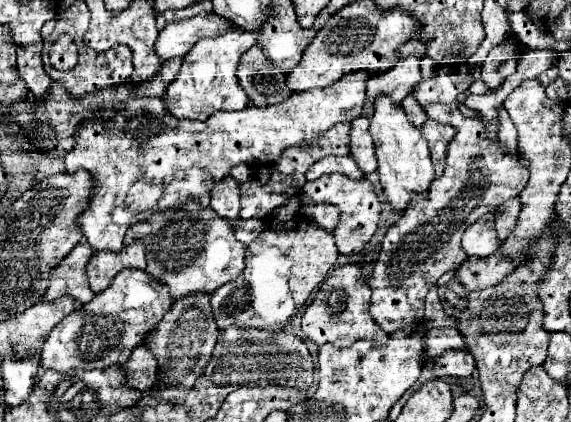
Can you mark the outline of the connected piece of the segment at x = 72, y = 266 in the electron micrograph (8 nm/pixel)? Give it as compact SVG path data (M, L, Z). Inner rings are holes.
M80 242L64 262L52 270L50 288L46 298L56 300L64 294L76 298L82 304L88 304L88 300L94 298L94 292L88 290L88 278L86 278L86 264L94 256L96 250L88 246L88 242Z

